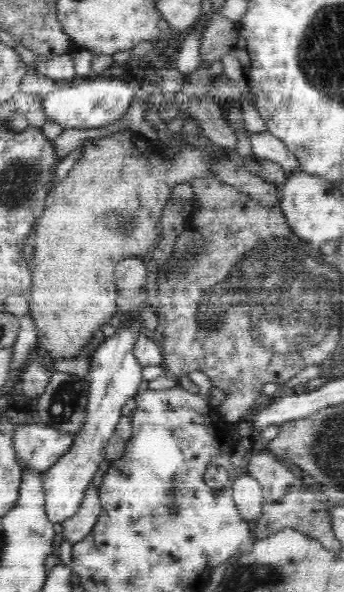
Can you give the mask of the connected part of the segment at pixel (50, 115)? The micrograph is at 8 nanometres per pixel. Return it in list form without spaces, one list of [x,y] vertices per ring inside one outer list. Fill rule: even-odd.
[[[94,76],[84,78],[84,82],[76,79],[74,83],[68,83],[55,91],[43,94],[41,96],[42,110],[44,111],[45,119],[48,122],[56,122],[60,124],[63,130],[66,129],[88,129],[99,128],[106,126],[108,123],[118,120],[124,116],[124,112],[128,110],[130,102],[134,100],[134,90],[130,88],[130,84],[117,80],[108,80],[108,78],[100,78],[96,80]]]

